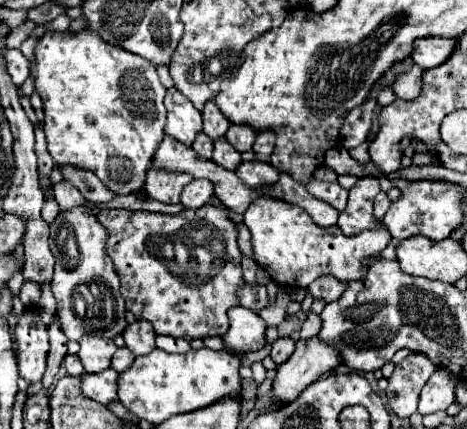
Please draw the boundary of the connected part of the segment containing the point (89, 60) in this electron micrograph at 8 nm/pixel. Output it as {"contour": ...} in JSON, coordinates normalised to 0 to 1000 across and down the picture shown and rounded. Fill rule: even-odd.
{"contour":[[[103,72],[77,105],[77,152],[69,152],[69,175],[77,179],[77,212],[94,235],[94,310],[116,380],[206,403],[244,455],[296,450],[308,436],[325,357],[334,357],[334,338],[351,324],[355,249],[347,235],[355,207],[334,175],[334,156],[300,128],[223,100],[201,72]]]}

